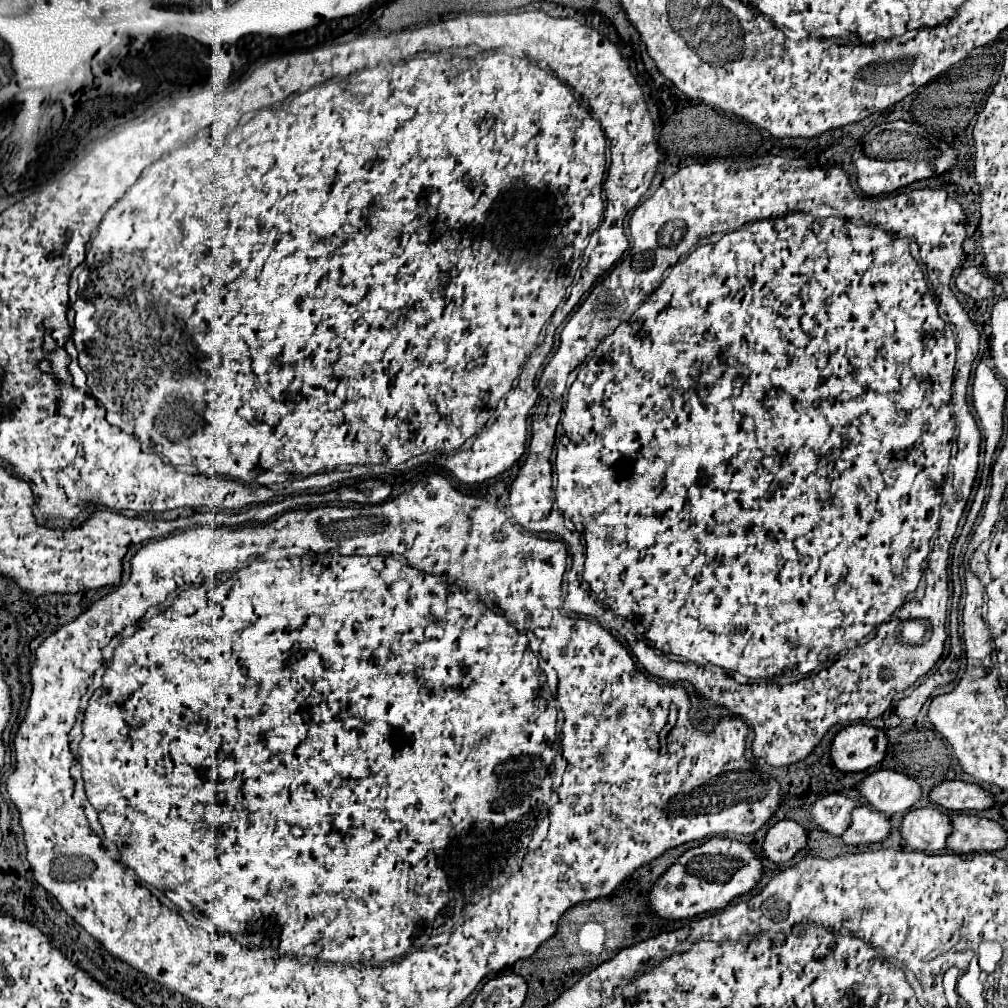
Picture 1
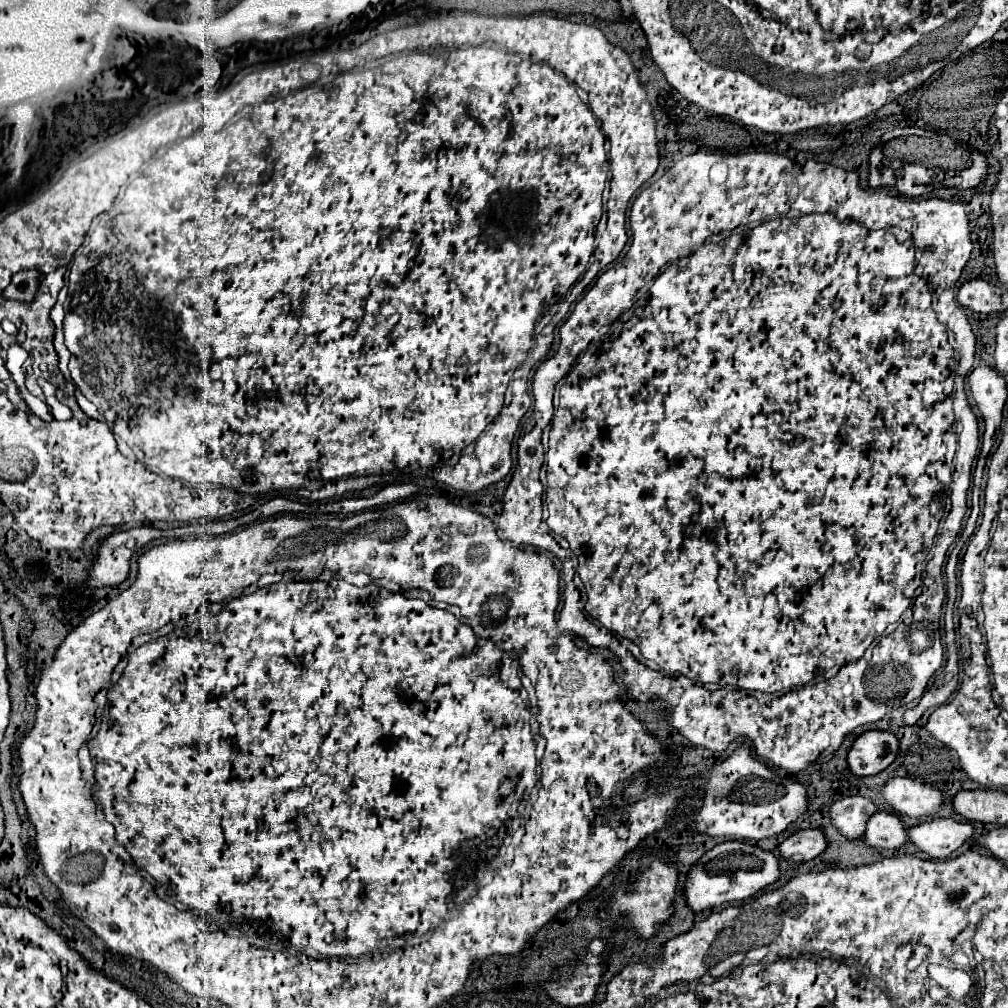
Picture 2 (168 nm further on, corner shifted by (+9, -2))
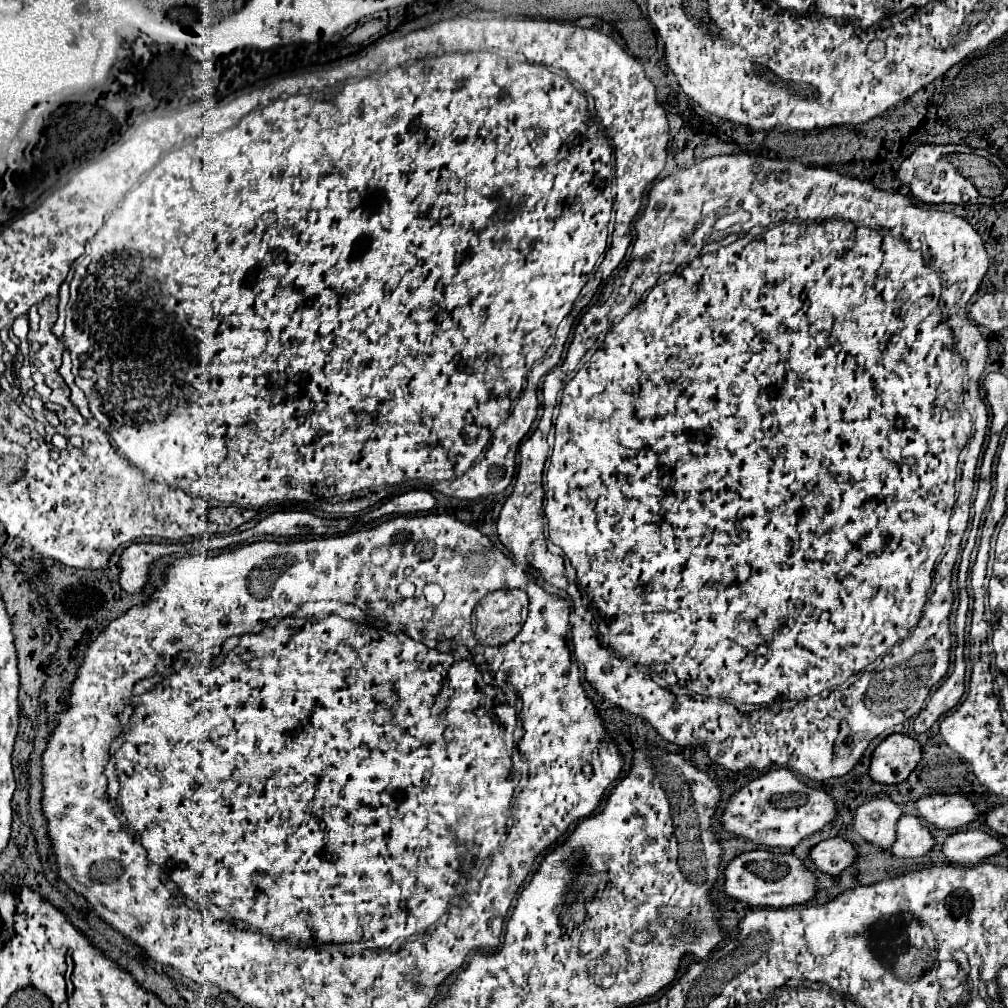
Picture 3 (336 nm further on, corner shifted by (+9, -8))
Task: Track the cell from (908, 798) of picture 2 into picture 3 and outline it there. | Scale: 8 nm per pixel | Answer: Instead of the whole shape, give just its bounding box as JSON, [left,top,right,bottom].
[916,794,978,830]

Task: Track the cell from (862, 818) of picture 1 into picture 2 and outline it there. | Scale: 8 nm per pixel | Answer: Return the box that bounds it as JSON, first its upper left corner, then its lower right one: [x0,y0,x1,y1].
[862,810,908,848]

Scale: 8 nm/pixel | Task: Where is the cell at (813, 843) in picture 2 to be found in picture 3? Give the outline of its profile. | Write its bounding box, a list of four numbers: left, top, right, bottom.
[810,838,858,874]

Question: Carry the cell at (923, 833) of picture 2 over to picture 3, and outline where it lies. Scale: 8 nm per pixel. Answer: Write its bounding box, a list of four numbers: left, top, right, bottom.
[944,830,1004,864]

